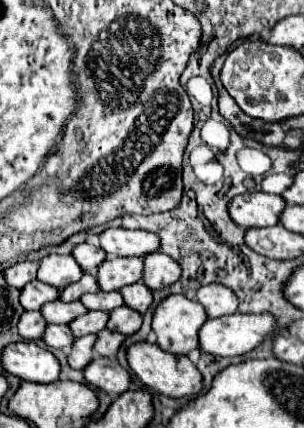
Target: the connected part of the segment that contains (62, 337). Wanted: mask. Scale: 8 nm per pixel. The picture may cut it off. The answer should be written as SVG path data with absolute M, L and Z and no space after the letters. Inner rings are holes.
M47 325L41 339L45 341L47 347L57 347L57 349L69 349L69 345L73 343L73 335L67 325Z

